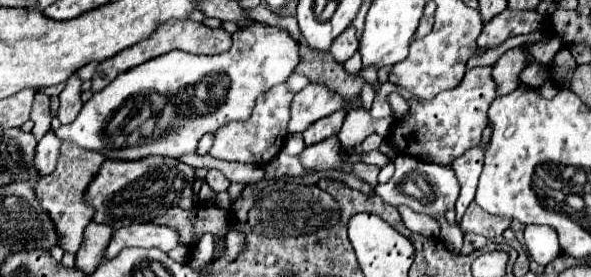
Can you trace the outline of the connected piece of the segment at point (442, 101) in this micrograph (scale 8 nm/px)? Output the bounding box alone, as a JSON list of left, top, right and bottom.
[387,67,497,165]

